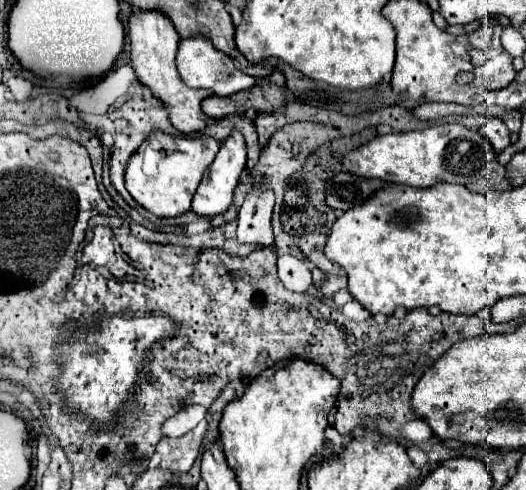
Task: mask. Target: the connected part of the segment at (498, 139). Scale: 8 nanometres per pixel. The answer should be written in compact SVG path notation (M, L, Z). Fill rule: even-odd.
M490 117L486 125L480 127L480 133L490 139L490 143L494 145L494 153L500 155L508 145L510 145L510 131L506 127L506 123L498 117Z

